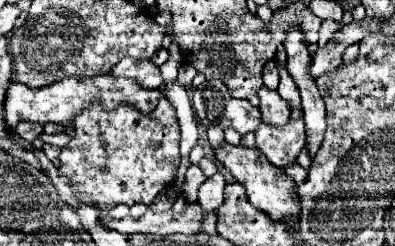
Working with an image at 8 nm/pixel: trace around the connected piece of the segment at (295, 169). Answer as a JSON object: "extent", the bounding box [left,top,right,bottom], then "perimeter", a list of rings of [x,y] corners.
{"extent":[284,163,308,185],"perimeter":[[[294,163],[294,165],[286,167],[284,171],[286,171],[286,173],[288,173],[288,175],[298,183],[298,185],[302,185],[302,183],[306,181],[306,177],[308,177],[308,171],[306,171],[306,169],[302,169],[298,163]]]}

